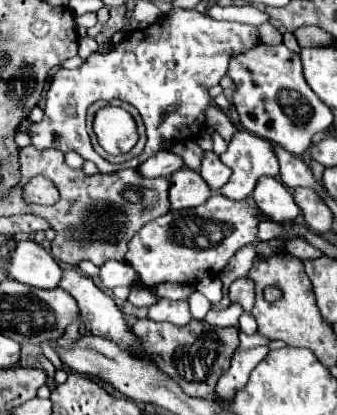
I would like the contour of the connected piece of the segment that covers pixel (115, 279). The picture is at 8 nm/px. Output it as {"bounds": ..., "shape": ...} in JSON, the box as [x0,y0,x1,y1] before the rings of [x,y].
{"bounds":[100,260,138,288],"shape":[[[110,260],[100,268],[100,278],[106,288],[116,288],[116,286],[128,286],[134,288],[138,284],[138,276],[134,276],[134,268],[126,262],[116,262]]]}

